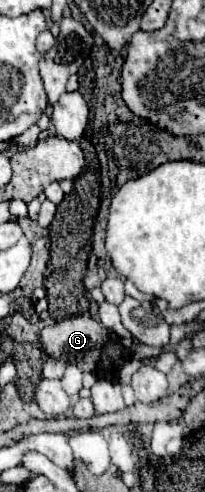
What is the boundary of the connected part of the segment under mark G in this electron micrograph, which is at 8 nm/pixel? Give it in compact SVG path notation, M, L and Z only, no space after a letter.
M89 315L69 317L45 327L41 345L53 359L63 359L81 371L93 371L103 347L103 325Z

